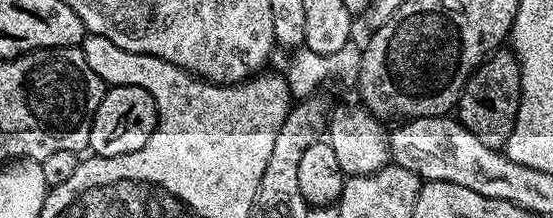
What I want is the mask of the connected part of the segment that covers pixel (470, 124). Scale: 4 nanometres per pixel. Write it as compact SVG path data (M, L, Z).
M496 49L467 78L457 104L457 118L465 129L469 129L469 133L473 133L473 137L477 137L477 141L481 141L481 145L489 145L489 149L494 151L503 151L509 133L513 133L521 100L523 69L519 65L519 58L510 49Z

